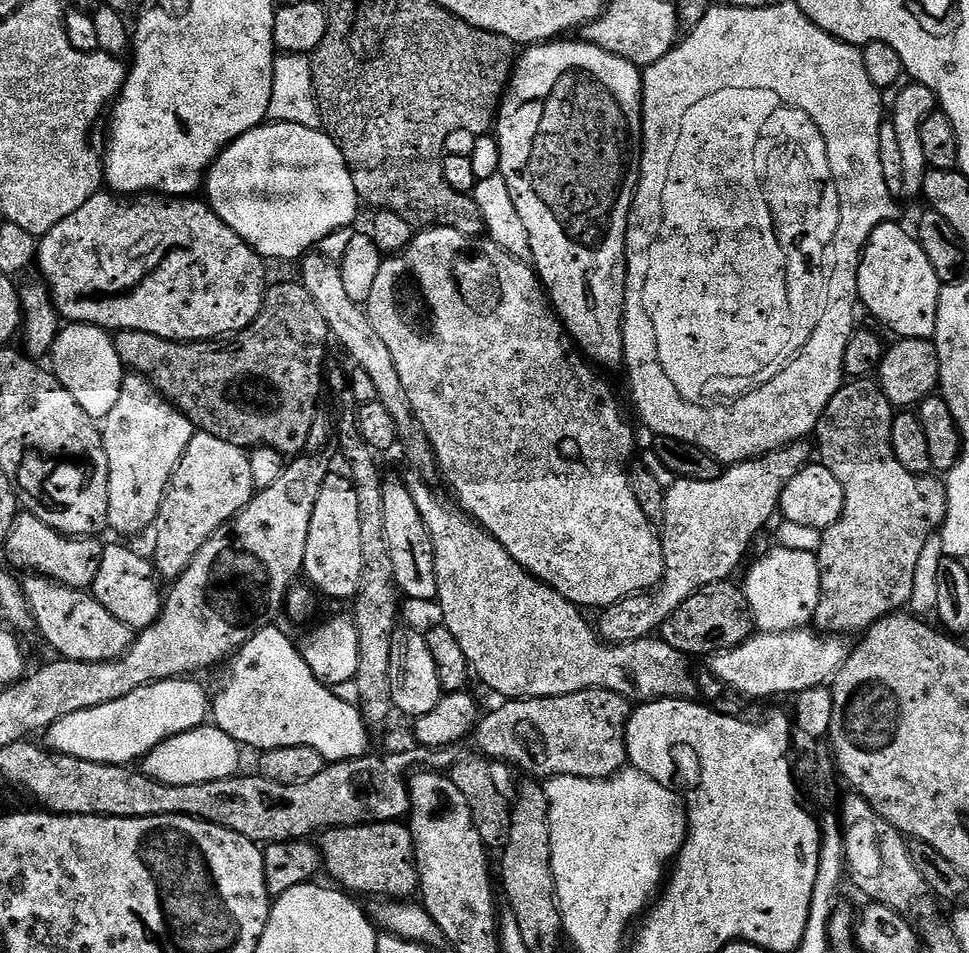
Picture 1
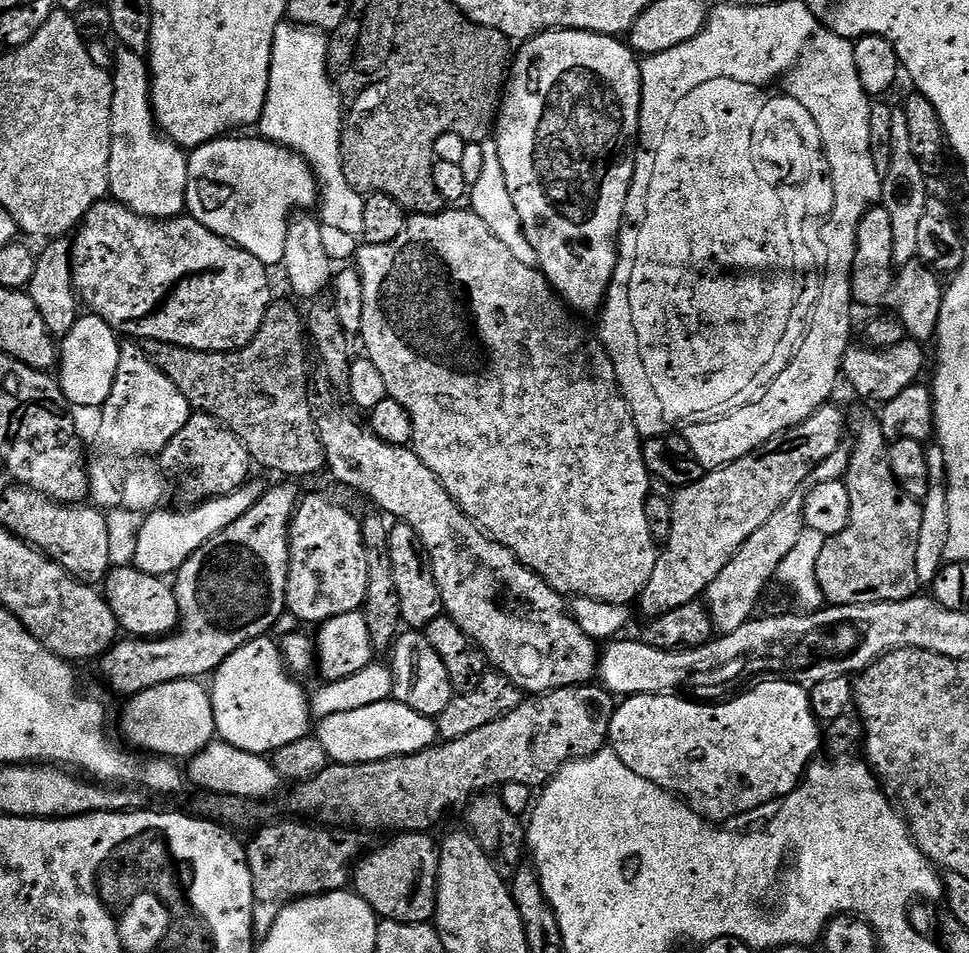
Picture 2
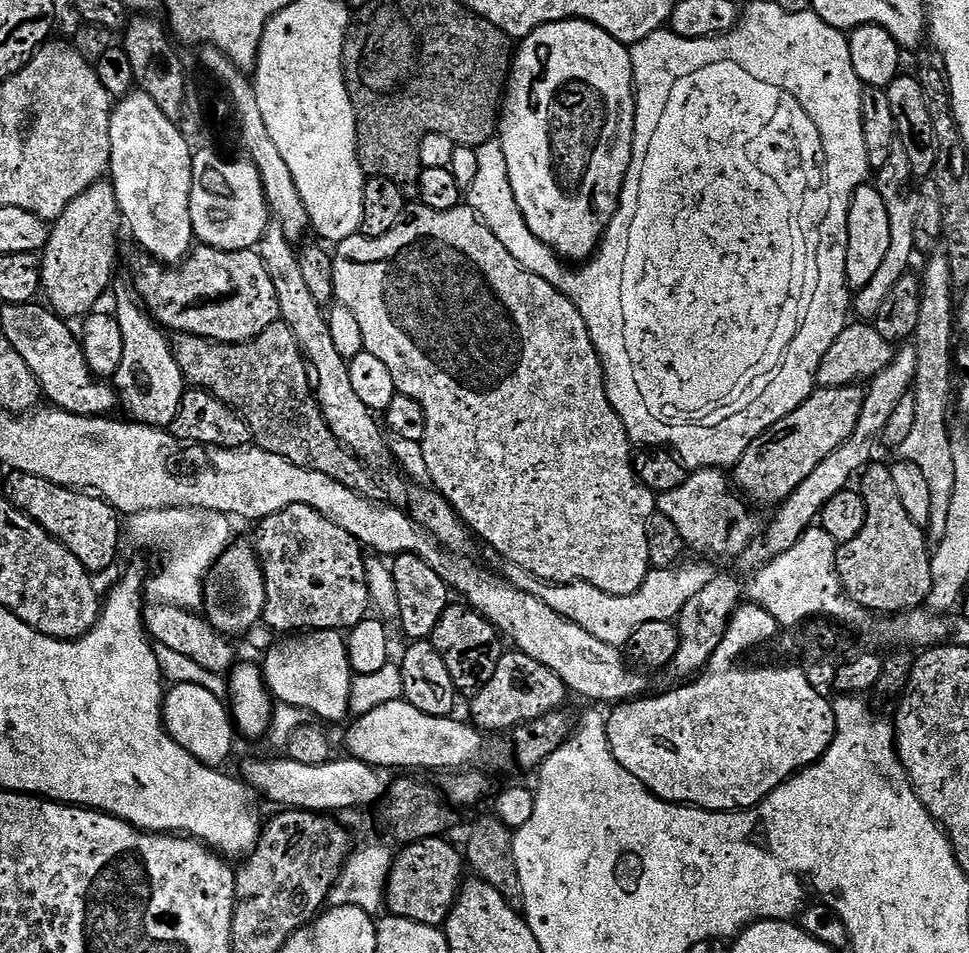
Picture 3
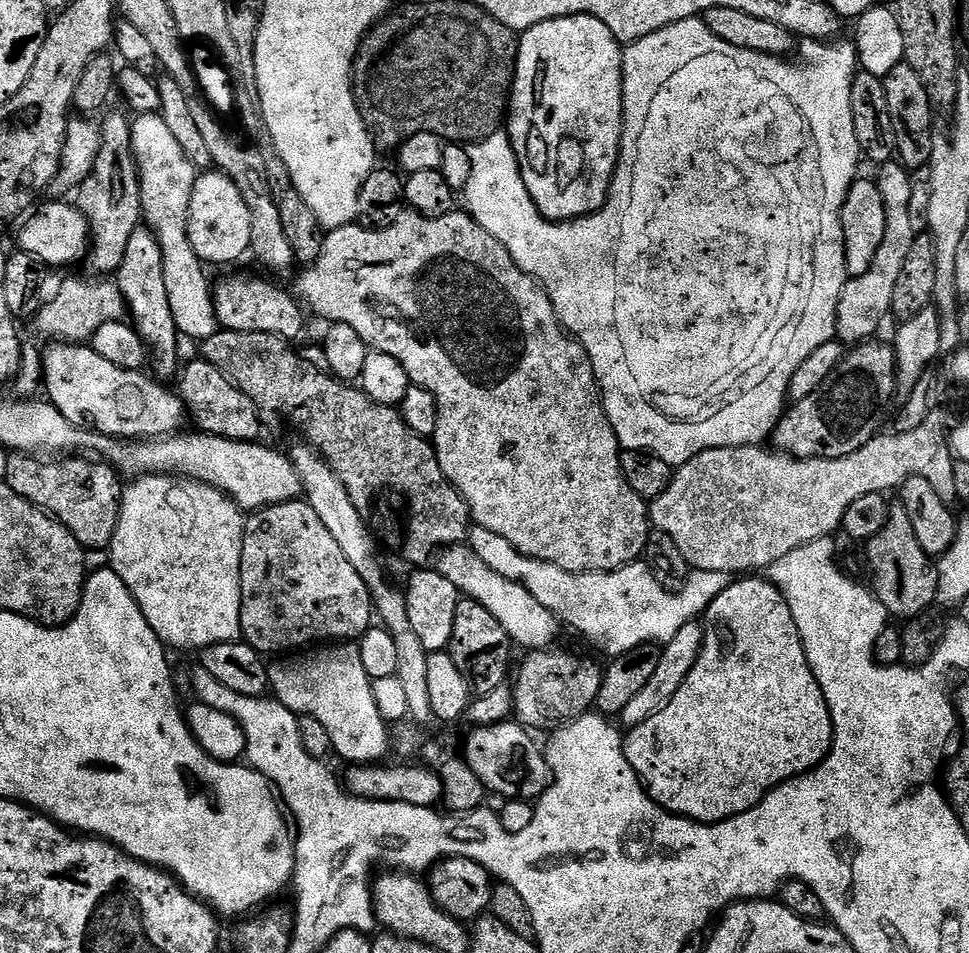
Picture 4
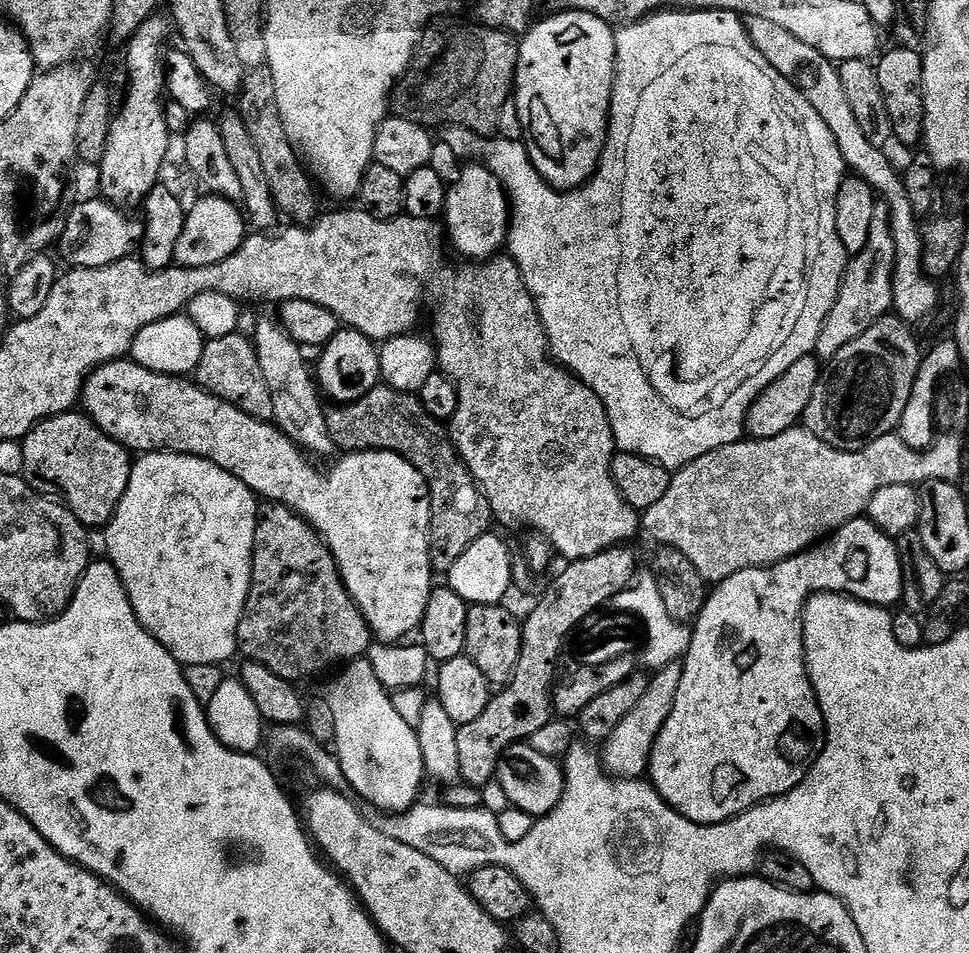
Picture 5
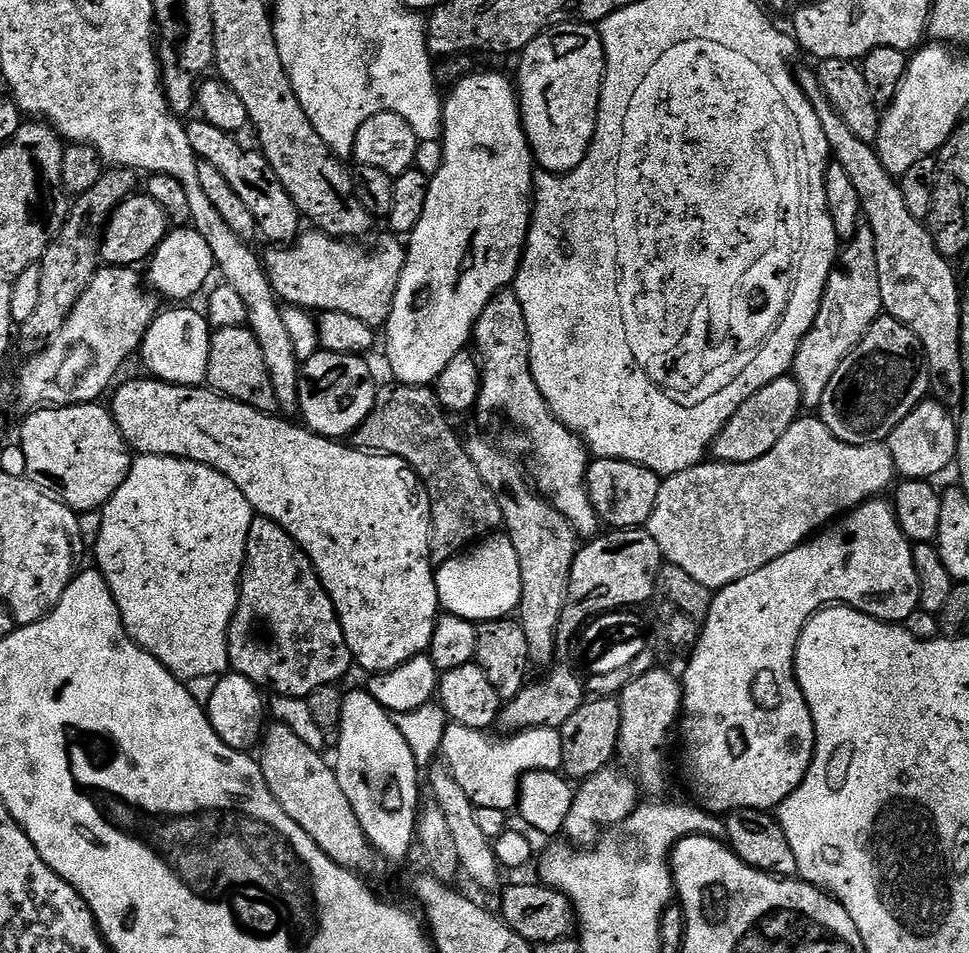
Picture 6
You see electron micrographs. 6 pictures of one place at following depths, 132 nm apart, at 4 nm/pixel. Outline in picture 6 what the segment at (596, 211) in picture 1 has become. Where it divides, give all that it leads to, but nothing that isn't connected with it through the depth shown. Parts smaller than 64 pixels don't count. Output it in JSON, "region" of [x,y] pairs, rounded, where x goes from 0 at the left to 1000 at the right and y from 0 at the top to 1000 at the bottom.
{"region":[[[577,25],[575,29],[566,29],[551,44],[542,48],[541,54],[536,56],[537,63],[537,88],[535,84],[535,104],[537,106],[537,124],[541,128],[541,139],[545,142],[545,152],[549,155],[552,171],[562,180],[581,183],[592,178],[605,166],[608,153],[611,152],[613,136],[615,135],[615,125],[617,124],[617,111],[619,110],[619,95],[623,89],[623,49],[618,33],[609,25]]]}

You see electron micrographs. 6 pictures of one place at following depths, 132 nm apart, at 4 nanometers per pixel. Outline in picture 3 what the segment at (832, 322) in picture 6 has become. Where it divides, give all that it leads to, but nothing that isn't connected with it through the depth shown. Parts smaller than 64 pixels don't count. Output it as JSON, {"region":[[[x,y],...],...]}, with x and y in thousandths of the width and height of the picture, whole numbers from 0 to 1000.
{"region":[[[929,150],[918,157],[918,166],[914,166],[914,174],[903,177],[902,195],[906,204],[910,204],[910,212],[914,212],[914,225],[918,225],[918,262],[914,265],[910,280],[906,288],[898,292],[893,302],[886,303],[881,311],[881,327],[889,337],[903,337],[911,315],[917,311],[918,304],[926,298],[927,292],[938,289],[941,277],[941,269],[946,268],[943,254],[943,237],[947,233],[947,220],[949,219],[949,203],[943,192],[943,182],[939,174],[939,166],[935,166],[935,157],[931,157]]]}

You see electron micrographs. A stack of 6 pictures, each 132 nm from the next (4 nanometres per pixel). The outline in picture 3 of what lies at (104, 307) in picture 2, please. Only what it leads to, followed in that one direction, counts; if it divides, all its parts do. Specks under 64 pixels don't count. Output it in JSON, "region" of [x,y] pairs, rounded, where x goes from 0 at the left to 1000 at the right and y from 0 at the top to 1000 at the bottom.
{"region":[[[206,258],[195,268],[189,278],[190,285],[182,285],[186,283],[166,277],[152,267],[146,270],[136,281],[137,288],[144,293],[143,314],[153,331],[174,349],[207,353],[223,361],[253,361],[270,350],[275,342],[289,336],[287,308],[283,308],[283,296],[279,296],[279,288],[275,288],[275,279],[270,279],[267,263],[234,264],[228,260]]]}

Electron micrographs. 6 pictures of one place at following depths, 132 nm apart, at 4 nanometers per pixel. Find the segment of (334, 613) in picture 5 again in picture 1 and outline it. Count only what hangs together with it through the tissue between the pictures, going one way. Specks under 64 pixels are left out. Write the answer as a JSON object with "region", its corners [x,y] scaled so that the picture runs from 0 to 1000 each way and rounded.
{"region":[[[340,497],[332,506],[332,518],[324,527],[324,539],[320,544],[320,560],[316,560],[316,586],[312,604],[331,626],[362,631],[366,626],[374,607],[374,556],[369,552],[369,518],[358,498]]]}

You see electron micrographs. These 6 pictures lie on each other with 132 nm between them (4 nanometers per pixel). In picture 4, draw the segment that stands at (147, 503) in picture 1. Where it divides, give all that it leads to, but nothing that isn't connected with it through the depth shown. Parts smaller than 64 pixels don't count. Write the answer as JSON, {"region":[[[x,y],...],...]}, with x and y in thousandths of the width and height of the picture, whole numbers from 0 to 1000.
{"region":[[[151,237],[142,238],[138,241],[138,246],[134,246],[134,254],[130,258],[130,268],[126,270],[126,279],[118,286],[118,293],[124,302],[131,331],[134,333],[140,349],[149,357],[159,382],[161,378],[162,391],[160,390],[160,393],[166,400],[176,400],[176,395],[179,393],[179,398],[184,390],[184,382],[182,386],[182,357],[184,358],[184,349],[180,338],[180,329],[175,329],[175,313],[171,313],[171,292],[169,291],[169,280],[167,279],[167,262],[163,258],[163,250]]]}

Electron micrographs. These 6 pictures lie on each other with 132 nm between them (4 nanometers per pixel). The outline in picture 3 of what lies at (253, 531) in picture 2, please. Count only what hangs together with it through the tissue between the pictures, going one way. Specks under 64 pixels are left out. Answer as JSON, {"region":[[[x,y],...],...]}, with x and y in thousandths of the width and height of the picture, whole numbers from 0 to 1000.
{"region":[[[259,570],[236,571],[211,607],[209,645],[224,663],[229,663],[236,669],[251,668],[263,655],[271,652],[273,634],[275,611],[263,574]]]}

